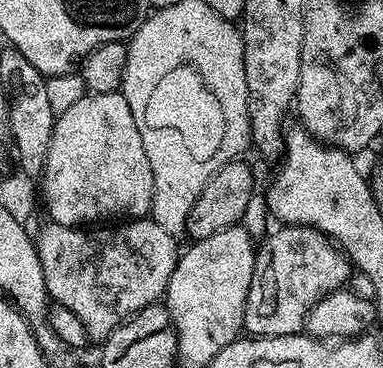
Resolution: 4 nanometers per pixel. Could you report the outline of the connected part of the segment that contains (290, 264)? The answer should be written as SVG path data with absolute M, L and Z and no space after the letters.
M282 225L277 229L279 231L271 230L261 240L263 243L259 242L256 247L252 285L248 289L242 322L243 328L254 337L299 334L306 326L306 318L312 305L316 305L316 301L320 301L328 293L343 290L352 274L352 264L342 248L335 245L323 231L318 231L314 227L293 225Z

